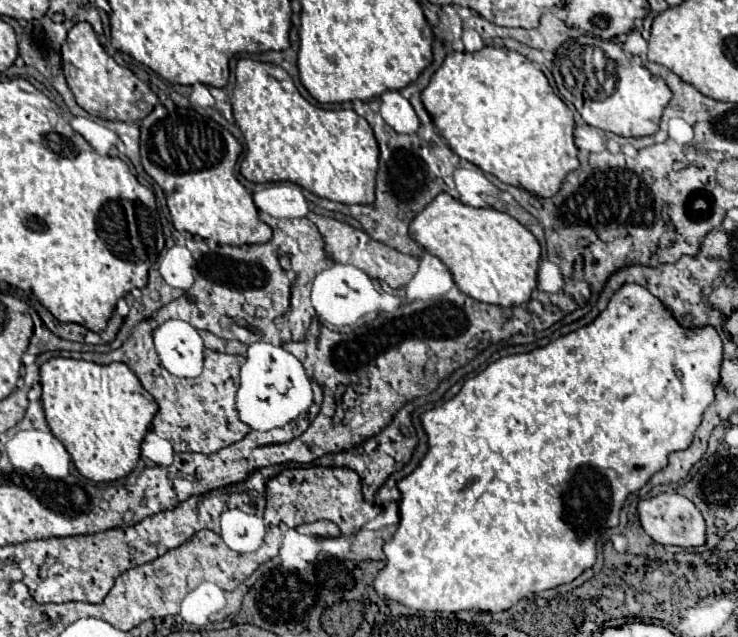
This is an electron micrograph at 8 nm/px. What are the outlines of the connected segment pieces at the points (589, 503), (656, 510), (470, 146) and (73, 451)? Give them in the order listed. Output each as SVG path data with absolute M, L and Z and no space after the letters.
M622 284L608 302L608 308L600 312L588 326L550 342L548 346L492 362L484 372L470 378L452 400L422 414L422 426L428 434L430 448L420 466L398 482L402 492L402 500L398 502L400 524L396 534L384 544L388 562L374 580L376 592L414 610L460 612L478 608L486 612L500 612L508 610L528 594L550 590L578 578L596 562L596 540L600 538L602 530L618 526L618 514L628 494L640 490L656 472L660 472L660 468L666 468L666 458L670 452L690 446L704 410L712 404L712 400L716 400L714 388L720 386L720 362L722 340L714 326L684 328L672 316L672 312L668 312L668 308L656 300L656 296L652 296L640 284Z
M672 492L672 494L658 494L648 500L638 502L638 516L644 532L658 544L664 546L702 546L704 544L704 518L698 512L698 508L684 496Z
M484 46L478 52L450 52L424 88L422 104L460 158L494 174L504 184L524 188L540 198L552 198L566 174L580 166L578 148L572 140L574 116L570 108L556 96L542 70L520 52L498 46Z
M56 356L40 366L40 378L46 422L82 476L114 482L136 468L142 438L150 430L158 404L126 364L102 366Z

